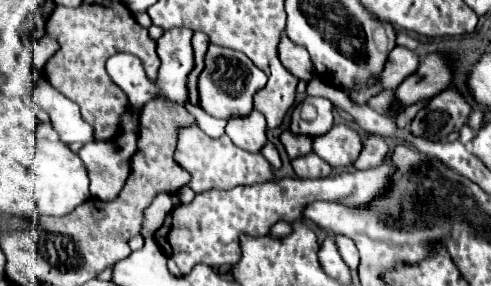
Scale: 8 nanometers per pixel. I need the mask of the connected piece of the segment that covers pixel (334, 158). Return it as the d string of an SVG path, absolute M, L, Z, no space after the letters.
M338 124L330 132L316 136L312 146L312 152L316 152L316 156L320 156L332 168L352 166L360 156L360 150L360 134L348 124Z

